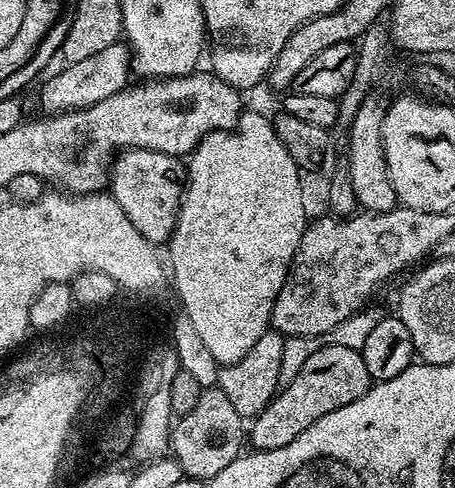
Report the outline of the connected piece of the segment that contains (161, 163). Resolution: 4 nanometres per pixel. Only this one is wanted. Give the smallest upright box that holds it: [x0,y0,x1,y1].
[111,148,183,246]

